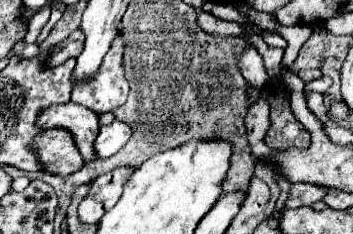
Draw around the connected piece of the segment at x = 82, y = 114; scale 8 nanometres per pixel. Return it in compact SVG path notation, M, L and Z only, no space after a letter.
M65 103L49 107L47 113L43 113L43 127L65 127L75 135L75 143L83 159L95 161L95 149L93 141L99 133L99 115L85 105L79 103Z

